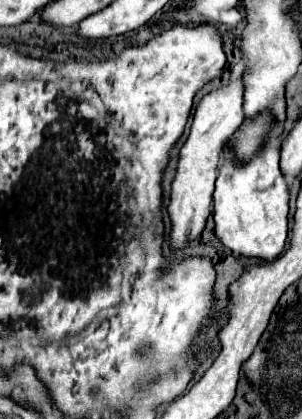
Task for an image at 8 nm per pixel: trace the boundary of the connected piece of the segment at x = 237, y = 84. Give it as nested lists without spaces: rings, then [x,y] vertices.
[[[234,73],[232,81],[226,87],[212,91],[210,95],[206,95],[200,101],[200,105],[194,113],[188,141],[184,143],[184,147],[180,151],[178,171],[176,171],[176,177],[172,183],[172,197],[170,197],[170,205],[168,205],[168,213],[172,219],[170,241],[172,241],[174,249],[184,245],[186,241],[200,237],[200,233],[206,225],[206,219],[210,215],[210,201],[212,201],[212,193],[214,193],[214,181],[216,181],[216,173],[218,173],[218,161],[220,161],[222,147],[232,137],[232,133],[242,125],[242,121],[244,121],[242,75]]]

